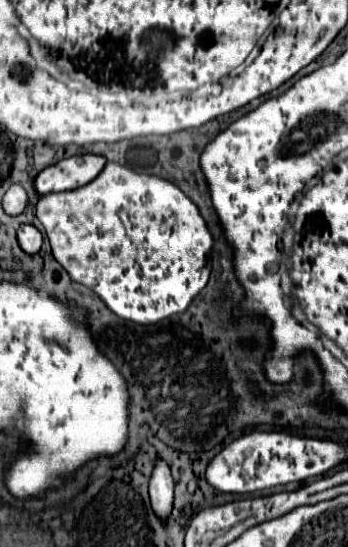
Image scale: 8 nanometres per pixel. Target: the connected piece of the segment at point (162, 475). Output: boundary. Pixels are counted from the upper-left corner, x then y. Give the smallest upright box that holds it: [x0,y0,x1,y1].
[149,459,173,523]

